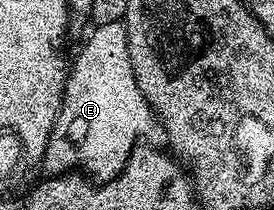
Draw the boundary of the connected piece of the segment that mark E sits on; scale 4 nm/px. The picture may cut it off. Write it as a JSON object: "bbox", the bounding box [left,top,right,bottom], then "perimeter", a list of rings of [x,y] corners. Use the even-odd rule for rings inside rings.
{"bbox":[44,23,156,183],"perimeter":[[[100,23],[93,28],[95,31],[86,39],[86,44],[72,59],[72,66],[66,76],[66,92],[62,94],[62,108],[56,117],[56,125],[50,134],[48,149],[44,156],[47,172],[70,173],[79,163],[81,170],[91,180],[107,183],[126,168],[131,153],[139,146],[141,135],[146,135],[156,127],[156,116],[148,105],[144,93],[140,93],[140,85],[136,81],[136,73],[132,69],[132,61],[128,53],[128,37],[126,24]]]}

